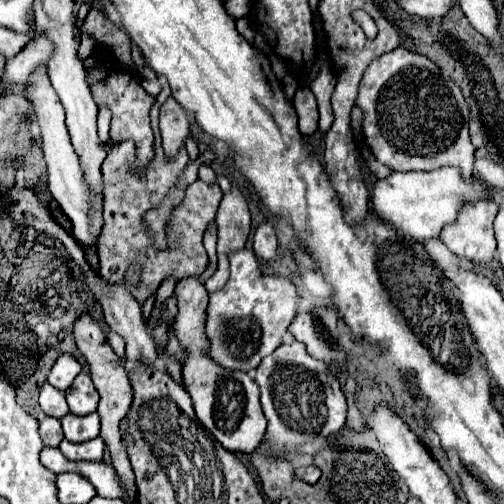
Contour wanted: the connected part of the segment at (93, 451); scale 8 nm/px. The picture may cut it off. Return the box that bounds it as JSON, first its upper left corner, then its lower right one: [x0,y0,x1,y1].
[58,436,104,460]

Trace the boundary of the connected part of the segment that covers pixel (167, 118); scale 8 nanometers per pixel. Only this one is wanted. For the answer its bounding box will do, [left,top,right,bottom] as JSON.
[160,96,188,158]

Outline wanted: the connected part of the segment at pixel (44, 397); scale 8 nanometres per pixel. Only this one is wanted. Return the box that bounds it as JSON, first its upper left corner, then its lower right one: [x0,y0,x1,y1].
[40,382,70,420]

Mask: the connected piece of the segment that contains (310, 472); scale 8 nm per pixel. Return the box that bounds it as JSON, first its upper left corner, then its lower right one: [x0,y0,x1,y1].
[296,464,322,484]

